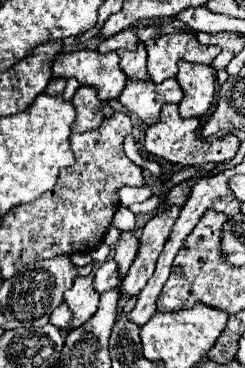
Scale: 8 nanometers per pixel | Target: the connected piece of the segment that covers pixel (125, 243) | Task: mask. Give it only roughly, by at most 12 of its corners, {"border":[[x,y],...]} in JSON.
{"border":[[121,232],[115,260],[121,276],[133,264],[139,240],[135,232]]}

